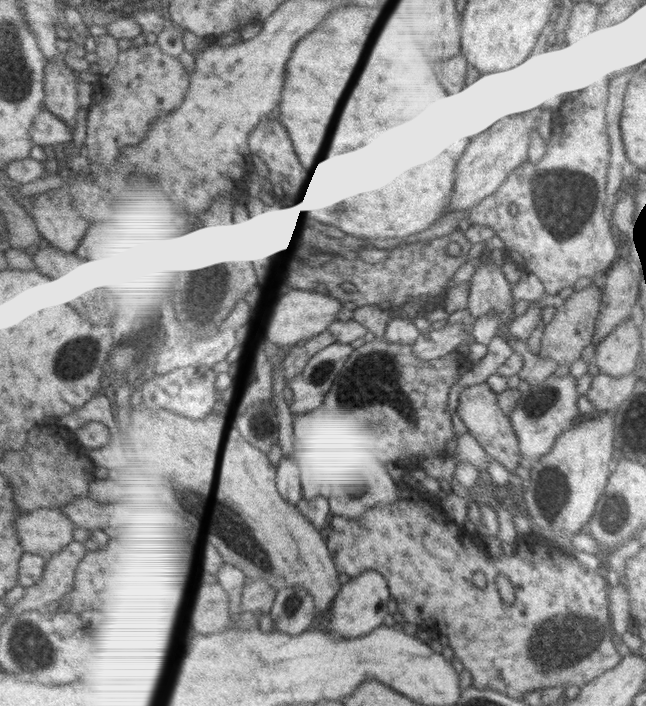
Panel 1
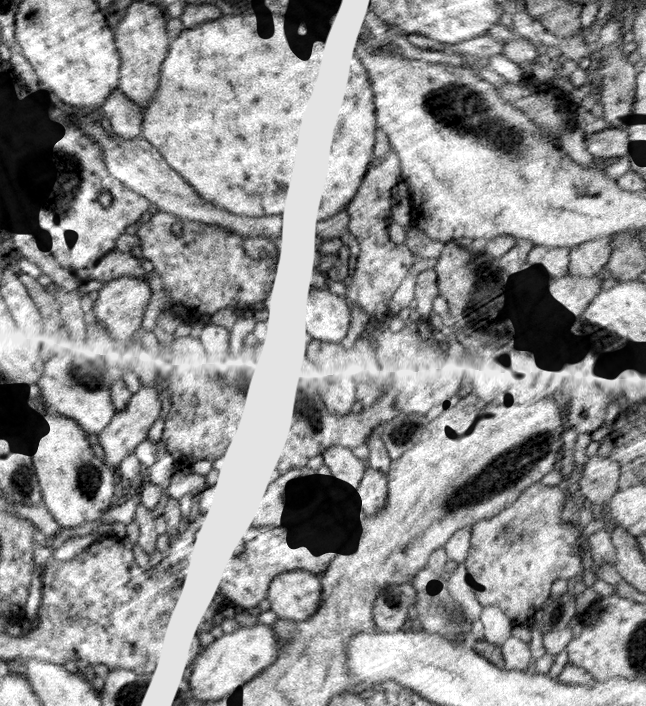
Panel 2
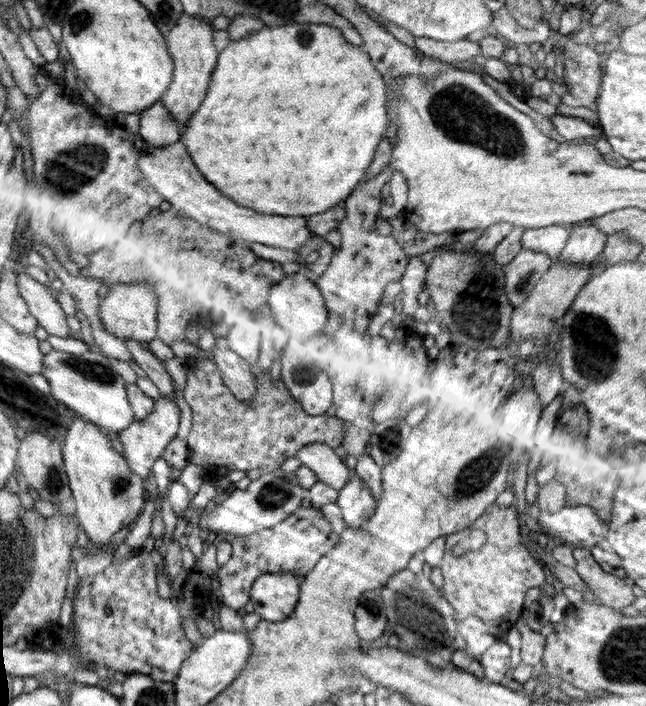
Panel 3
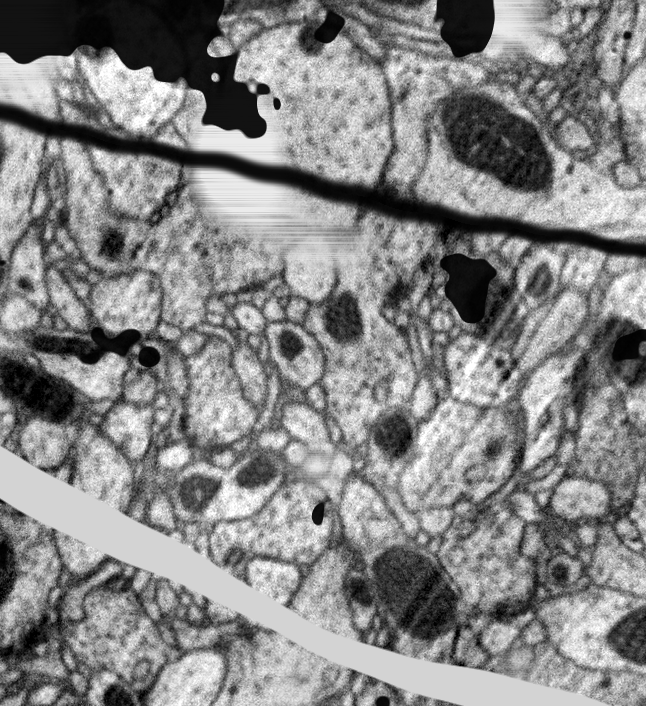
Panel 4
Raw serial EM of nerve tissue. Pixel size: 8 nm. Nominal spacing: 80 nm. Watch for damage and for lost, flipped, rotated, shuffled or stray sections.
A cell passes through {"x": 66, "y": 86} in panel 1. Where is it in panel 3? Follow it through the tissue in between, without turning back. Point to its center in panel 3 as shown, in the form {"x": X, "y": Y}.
{"x": 582, "y": 65}

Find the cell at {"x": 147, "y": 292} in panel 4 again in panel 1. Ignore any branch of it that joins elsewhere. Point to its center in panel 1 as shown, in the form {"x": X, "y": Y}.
{"x": 489, "y": 292}

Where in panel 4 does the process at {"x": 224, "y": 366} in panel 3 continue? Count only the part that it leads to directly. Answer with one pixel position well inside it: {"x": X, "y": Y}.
{"x": 251, "y": 373}

